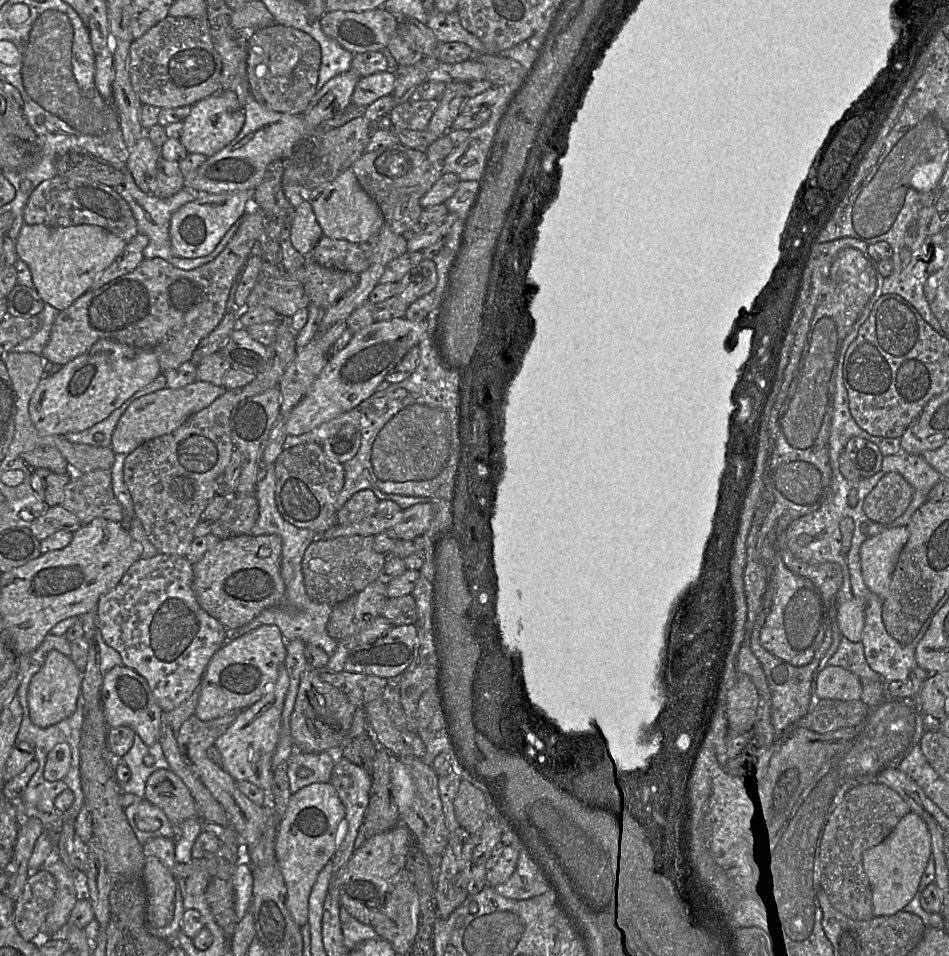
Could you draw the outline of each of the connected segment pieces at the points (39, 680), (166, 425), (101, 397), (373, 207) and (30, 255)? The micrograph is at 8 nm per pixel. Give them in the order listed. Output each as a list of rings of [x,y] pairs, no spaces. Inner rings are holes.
[[[57,650],[50,651],[28,687],[27,702],[32,724],[39,728],[47,728],[71,716],[81,693],[82,680],[83,672],[76,667],[71,657]]]
[[[195,381],[180,389],[165,388],[135,400],[121,416],[112,434],[112,451],[129,455],[142,444],[172,433],[189,417],[209,407],[226,390],[224,386]]]
[[[109,339],[99,340],[89,352],[65,364],[58,373],[40,380],[29,402],[31,420],[43,435],[82,432],[109,417],[160,373],[158,359],[152,351]]]
[[[351,169],[345,170],[334,180],[310,192],[306,200],[311,204],[323,235],[353,243],[371,242],[385,223],[378,204],[364,191]]]
[[[24,223],[16,239],[18,258],[26,262],[39,296],[59,311],[91,290],[95,278],[123,252],[127,242],[97,225],[47,226]]]

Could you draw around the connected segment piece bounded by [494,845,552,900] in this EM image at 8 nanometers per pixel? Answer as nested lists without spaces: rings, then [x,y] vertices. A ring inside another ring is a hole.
[[[522,845],[522,849],[519,849],[515,871],[507,881],[494,889],[505,898],[524,900],[549,891],[552,885],[541,867]]]

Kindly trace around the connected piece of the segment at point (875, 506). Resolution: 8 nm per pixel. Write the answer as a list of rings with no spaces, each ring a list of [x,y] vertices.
[[[886,473],[865,498],[863,510],[871,521],[891,523],[906,511],[913,493],[913,487],[902,475]]]

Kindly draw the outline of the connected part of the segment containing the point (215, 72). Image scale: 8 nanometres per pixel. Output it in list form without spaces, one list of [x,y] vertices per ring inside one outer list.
[[[167,16],[130,46],[131,83],[142,104],[161,109],[192,106],[221,91],[221,70],[206,18]]]

